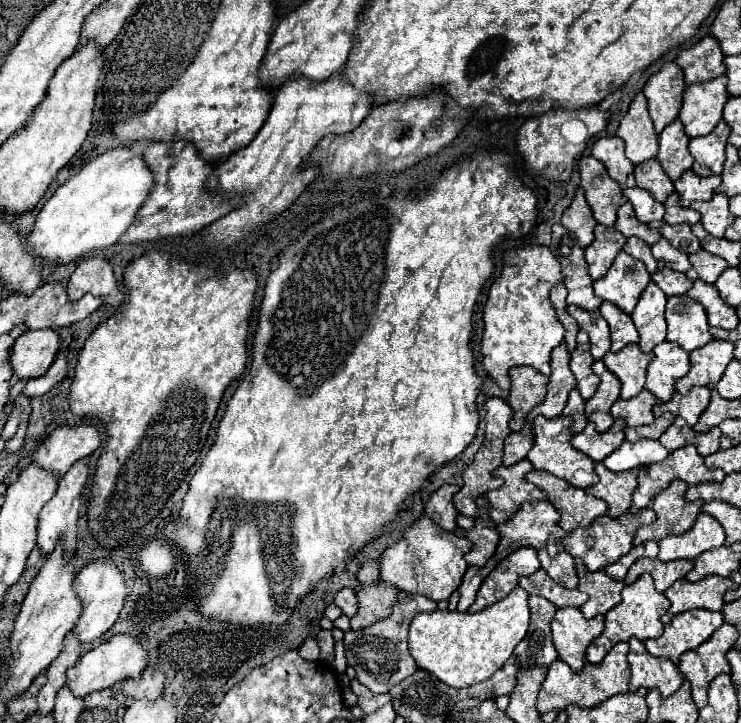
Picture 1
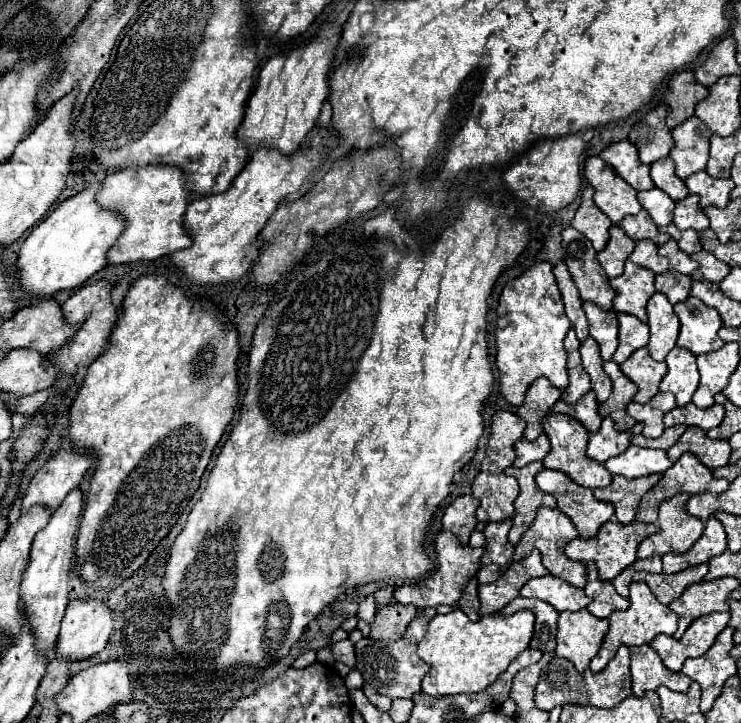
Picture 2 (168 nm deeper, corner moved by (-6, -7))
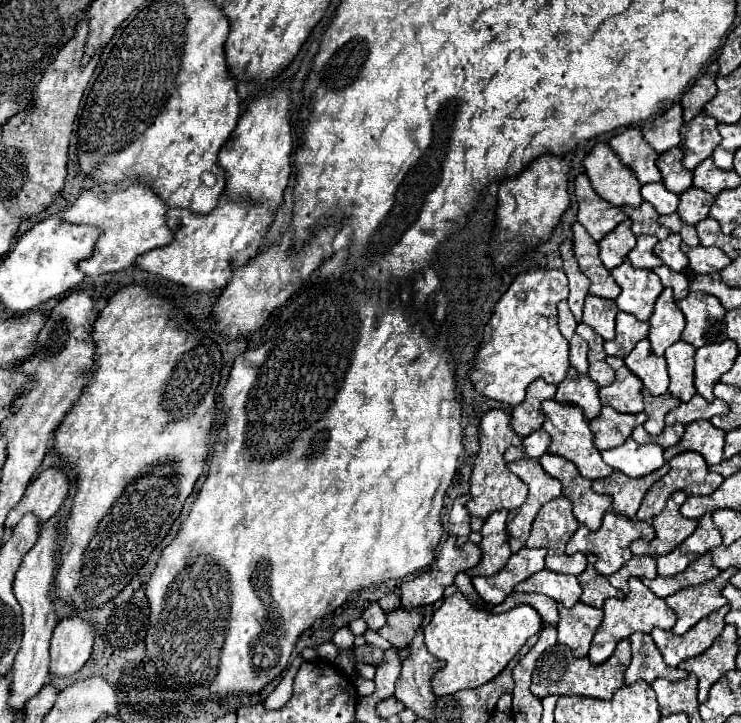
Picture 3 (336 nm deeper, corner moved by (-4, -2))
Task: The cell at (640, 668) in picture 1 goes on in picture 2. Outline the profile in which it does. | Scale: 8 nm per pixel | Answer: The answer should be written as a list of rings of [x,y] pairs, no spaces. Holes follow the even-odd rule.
[[[649,644],[631,648],[631,678],[635,696],[641,696],[643,692],[655,690],[659,686],[667,686],[675,692],[685,692],[691,684],[691,680],[685,674],[671,672]]]

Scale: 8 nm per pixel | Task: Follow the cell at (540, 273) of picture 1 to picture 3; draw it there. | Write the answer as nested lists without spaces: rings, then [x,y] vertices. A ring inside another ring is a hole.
[[[529,269],[519,273],[497,301],[491,321],[485,327],[483,345],[475,359],[475,389],[509,405],[525,399],[525,389],[537,377],[559,385],[569,371],[569,343],[559,331],[557,303],[567,299],[567,277],[561,269]]]

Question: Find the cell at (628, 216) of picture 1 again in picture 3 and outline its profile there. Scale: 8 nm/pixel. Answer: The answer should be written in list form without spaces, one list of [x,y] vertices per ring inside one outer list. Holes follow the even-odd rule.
[[[643,201],[641,207],[621,207],[621,211],[631,219],[631,231],[635,235],[643,235],[643,233],[649,233],[649,235],[655,235],[657,239],[665,239],[669,235],[669,229],[667,227],[661,227],[657,223],[659,215],[657,211],[653,209],[651,203]]]

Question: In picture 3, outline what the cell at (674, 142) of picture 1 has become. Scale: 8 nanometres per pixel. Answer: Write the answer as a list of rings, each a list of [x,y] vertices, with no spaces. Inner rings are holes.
[[[699,113],[689,123],[681,127],[681,151],[685,169],[693,171],[701,161],[711,157],[713,149],[719,145],[721,137],[717,131],[717,121],[705,113]]]

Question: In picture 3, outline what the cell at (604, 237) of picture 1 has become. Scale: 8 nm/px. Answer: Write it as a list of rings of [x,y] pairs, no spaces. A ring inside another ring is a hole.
[[[625,219],[621,225],[617,225],[617,229],[609,233],[609,237],[599,241],[599,249],[601,249],[599,257],[603,265],[611,271],[625,261],[627,253],[633,247],[635,247],[635,235],[631,233],[631,221]]]

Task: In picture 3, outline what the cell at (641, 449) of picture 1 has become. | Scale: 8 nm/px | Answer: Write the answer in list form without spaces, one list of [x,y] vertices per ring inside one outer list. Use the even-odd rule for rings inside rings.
[[[631,437],[615,449],[601,451],[603,461],[627,477],[643,477],[665,465],[663,449],[655,443],[639,445]]]

